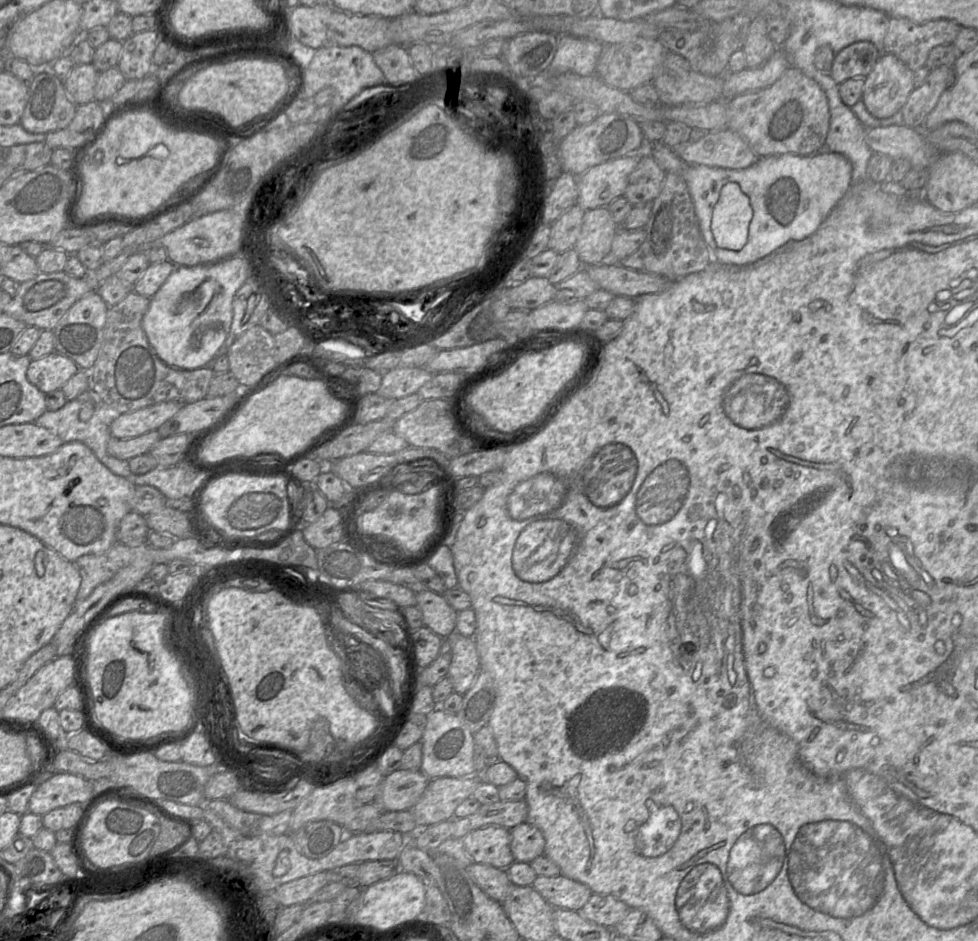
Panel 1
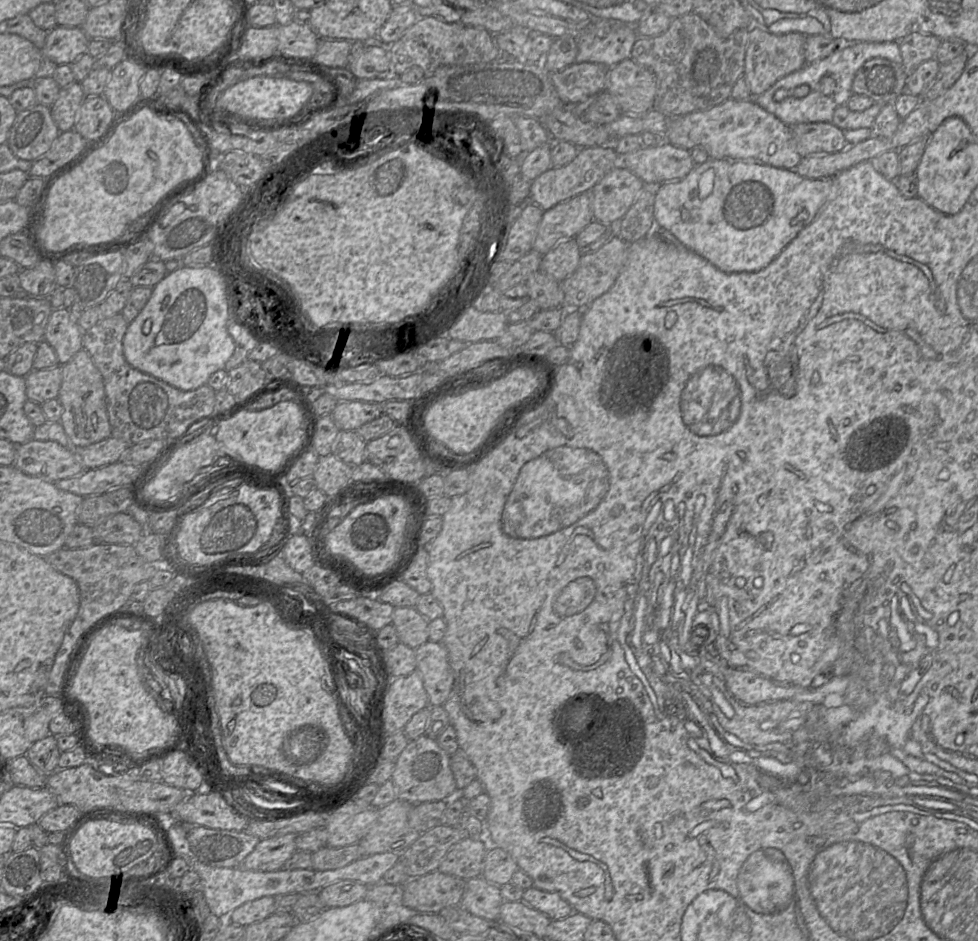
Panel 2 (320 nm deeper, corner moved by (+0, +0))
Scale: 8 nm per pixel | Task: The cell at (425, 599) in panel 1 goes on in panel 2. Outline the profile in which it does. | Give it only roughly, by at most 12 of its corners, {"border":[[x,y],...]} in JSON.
{"border":[[394,607],[391,624],[412,649],[429,641],[428,623],[415,607]]}

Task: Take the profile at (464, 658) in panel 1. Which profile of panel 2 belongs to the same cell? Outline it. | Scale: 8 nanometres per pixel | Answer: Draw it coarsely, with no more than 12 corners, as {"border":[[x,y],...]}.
{"border":[[446,648],[415,649],[429,706],[444,705],[454,676]]}

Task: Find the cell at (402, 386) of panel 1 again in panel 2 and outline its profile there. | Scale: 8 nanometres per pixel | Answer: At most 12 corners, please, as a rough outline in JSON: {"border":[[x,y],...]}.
{"border":[[338,401],[332,418],[355,431],[382,415],[382,403]]}

